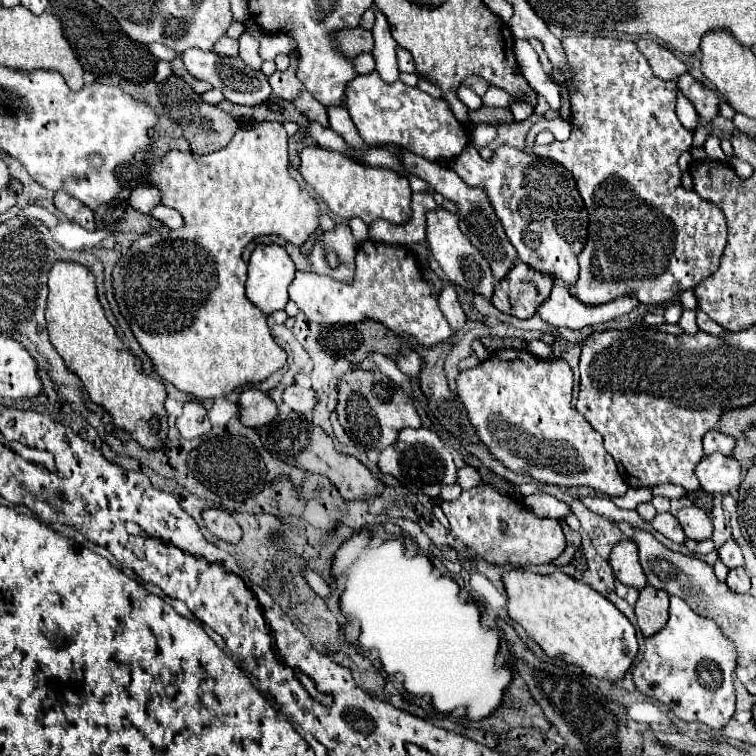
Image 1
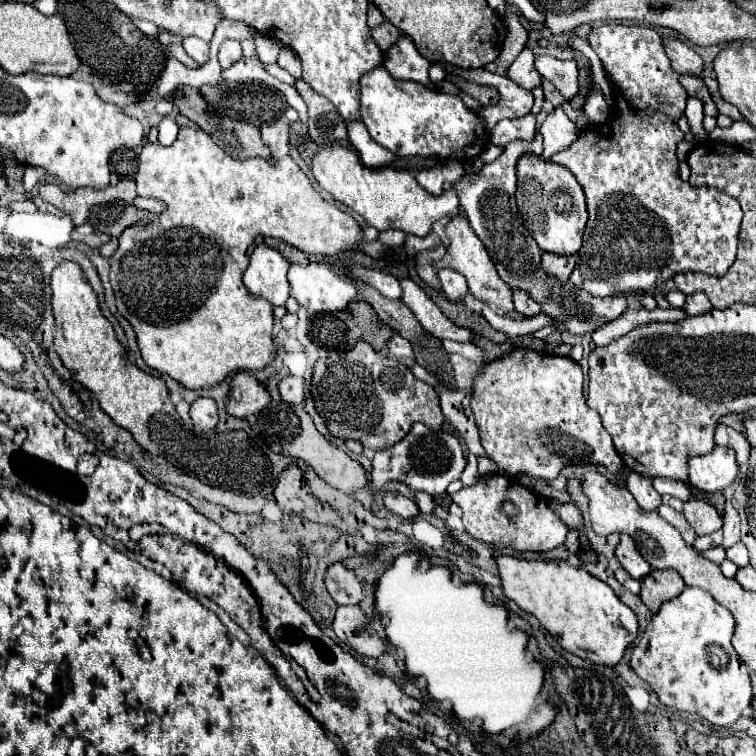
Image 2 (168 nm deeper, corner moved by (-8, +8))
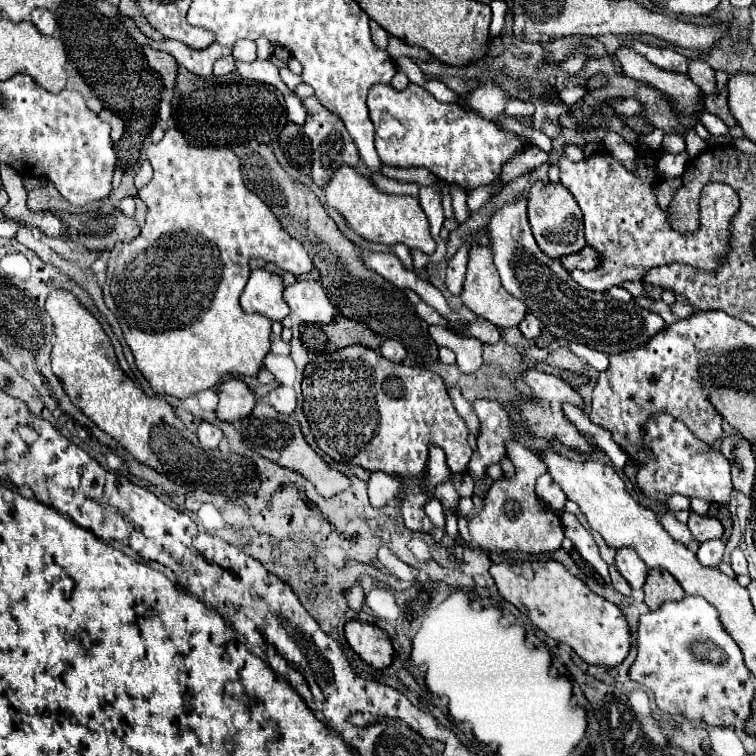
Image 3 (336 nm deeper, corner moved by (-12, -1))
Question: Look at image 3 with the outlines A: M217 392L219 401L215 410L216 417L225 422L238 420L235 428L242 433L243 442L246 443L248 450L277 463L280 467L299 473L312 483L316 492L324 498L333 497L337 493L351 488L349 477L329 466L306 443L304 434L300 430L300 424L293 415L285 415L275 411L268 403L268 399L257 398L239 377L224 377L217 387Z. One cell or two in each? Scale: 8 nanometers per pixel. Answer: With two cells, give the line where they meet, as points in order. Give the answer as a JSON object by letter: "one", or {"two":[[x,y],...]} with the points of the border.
{"A":{"two":[[256,397],[251,411],[238,420]]}}

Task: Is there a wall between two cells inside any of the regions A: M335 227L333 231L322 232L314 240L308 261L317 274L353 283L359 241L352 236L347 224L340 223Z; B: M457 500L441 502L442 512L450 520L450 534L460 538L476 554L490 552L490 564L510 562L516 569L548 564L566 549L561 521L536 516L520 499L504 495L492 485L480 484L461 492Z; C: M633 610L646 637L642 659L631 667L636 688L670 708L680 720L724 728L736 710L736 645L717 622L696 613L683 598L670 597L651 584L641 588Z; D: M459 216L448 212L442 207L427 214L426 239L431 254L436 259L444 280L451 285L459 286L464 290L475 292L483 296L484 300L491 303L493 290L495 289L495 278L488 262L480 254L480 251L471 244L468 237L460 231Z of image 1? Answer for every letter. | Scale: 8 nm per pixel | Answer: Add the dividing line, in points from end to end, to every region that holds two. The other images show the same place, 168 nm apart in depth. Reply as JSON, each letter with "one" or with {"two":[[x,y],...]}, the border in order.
{"A":"one","B":"one","C":{"two":[[671,597],[668,600],[668,616],[665,623],[659,630],[646,638]]},"D":"one"}

